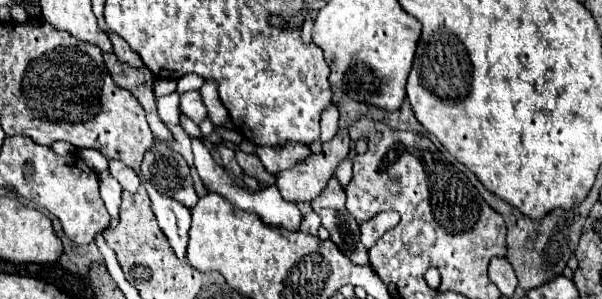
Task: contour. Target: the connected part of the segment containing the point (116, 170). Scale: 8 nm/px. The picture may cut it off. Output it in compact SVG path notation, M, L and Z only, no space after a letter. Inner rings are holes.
M109 160L109 172L119 180L123 190L127 192L137 192L137 188L141 186L141 178L137 176L137 172L125 166L121 160Z

